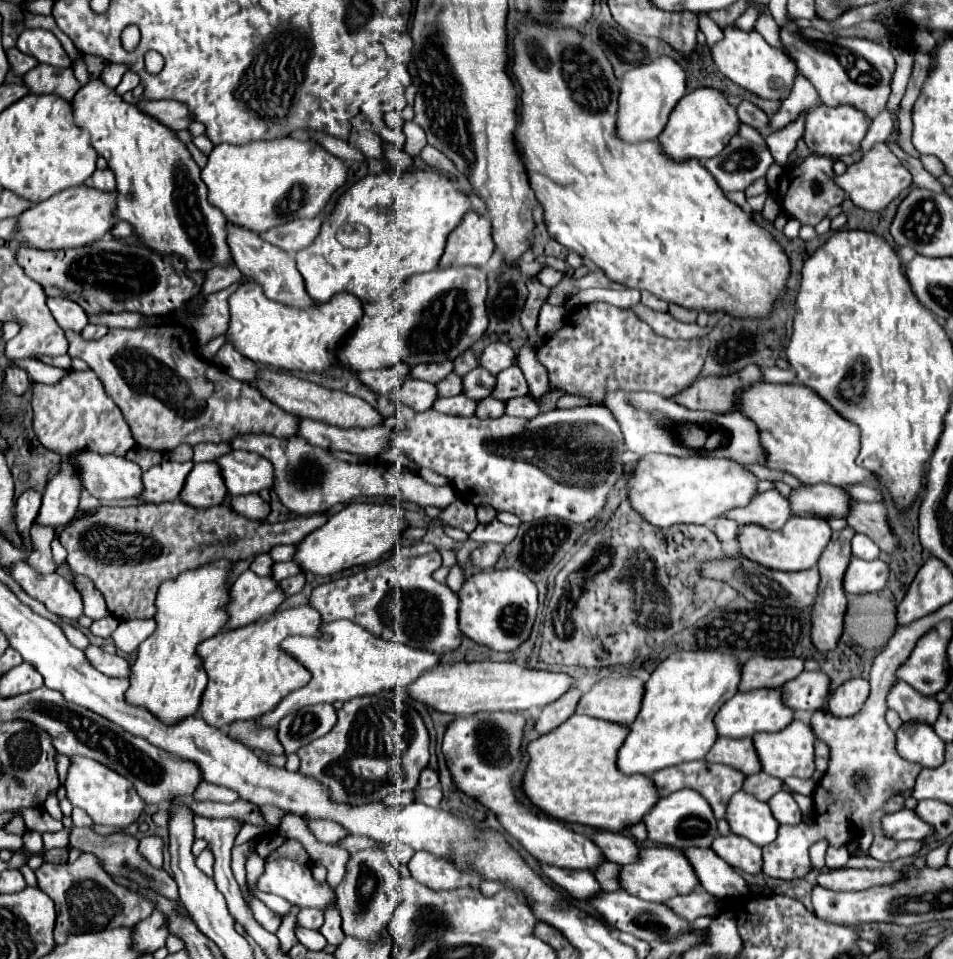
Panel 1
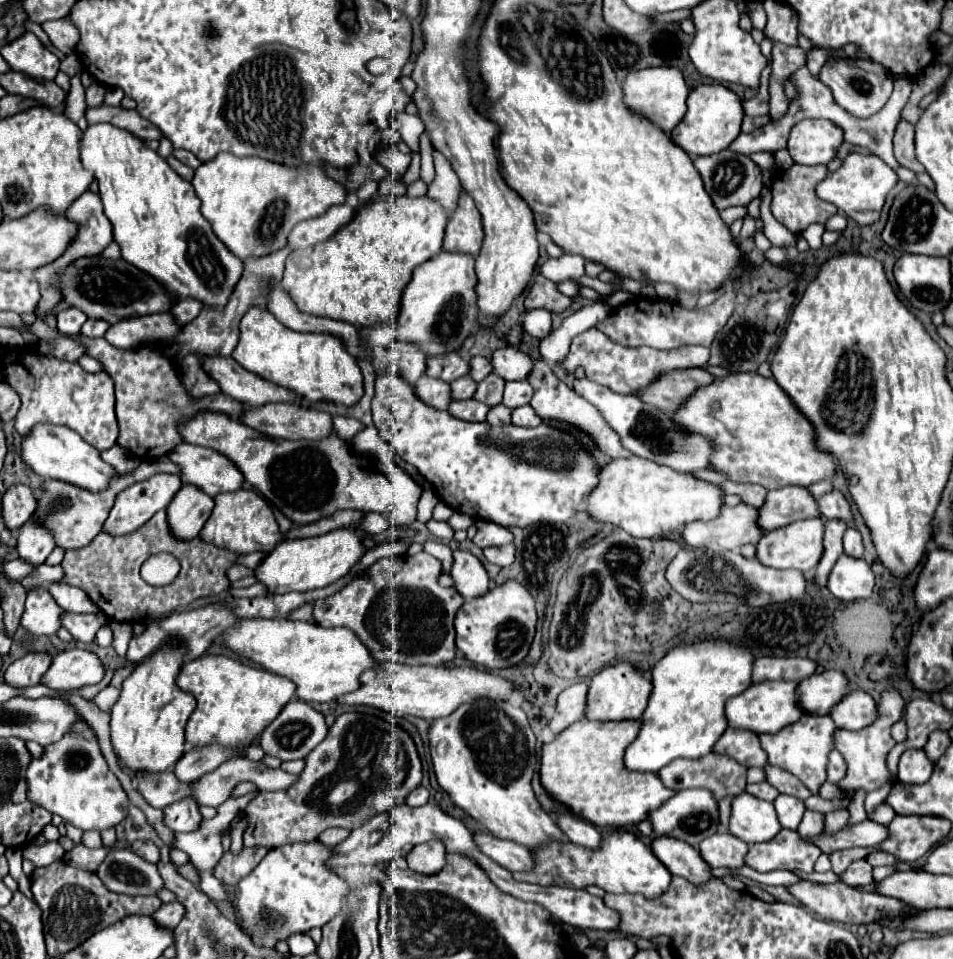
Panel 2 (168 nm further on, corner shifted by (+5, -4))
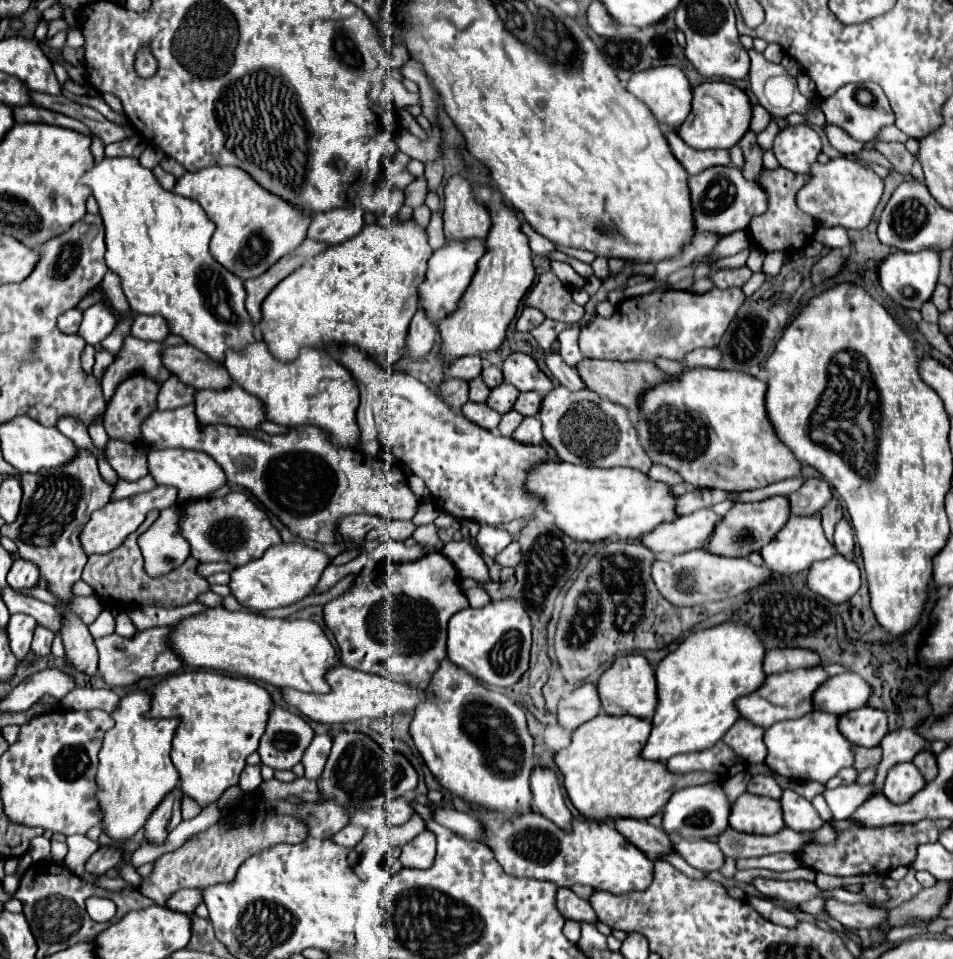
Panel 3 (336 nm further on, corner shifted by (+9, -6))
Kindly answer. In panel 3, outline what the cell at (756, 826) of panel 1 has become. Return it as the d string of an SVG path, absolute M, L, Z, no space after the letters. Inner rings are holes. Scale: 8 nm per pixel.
M749 792L741 794L731 808L729 824L739 832L757 832L757 834L777 834L785 828L783 810L779 800L765 796L751 796Z

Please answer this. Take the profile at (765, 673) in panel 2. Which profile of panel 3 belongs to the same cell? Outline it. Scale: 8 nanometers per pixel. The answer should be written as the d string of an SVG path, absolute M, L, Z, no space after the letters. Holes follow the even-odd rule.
M775 648L775 650L767 650L763 668L765 674L775 674L797 668L813 668L819 662L821 662L819 654L807 648Z

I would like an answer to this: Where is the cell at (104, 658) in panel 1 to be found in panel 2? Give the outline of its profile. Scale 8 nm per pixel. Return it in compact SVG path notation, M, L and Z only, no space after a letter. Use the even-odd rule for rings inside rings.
M73 648L59 652L41 684L55 690L79 690L89 684L99 684L105 678L105 666L95 652Z

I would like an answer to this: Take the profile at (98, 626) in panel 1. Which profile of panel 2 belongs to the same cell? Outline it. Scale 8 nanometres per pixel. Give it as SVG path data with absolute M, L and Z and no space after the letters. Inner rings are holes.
M65 612L63 614L63 626L71 632L71 636L75 640L81 642L93 642L97 630L105 624L105 616L99 614L73 614L73 612Z

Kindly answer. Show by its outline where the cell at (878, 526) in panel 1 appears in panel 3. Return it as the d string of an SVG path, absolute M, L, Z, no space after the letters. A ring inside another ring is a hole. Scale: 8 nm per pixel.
M803 478L803 484L797 492L791 492L789 506L795 516L815 516L831 498L831 486L823 478Z

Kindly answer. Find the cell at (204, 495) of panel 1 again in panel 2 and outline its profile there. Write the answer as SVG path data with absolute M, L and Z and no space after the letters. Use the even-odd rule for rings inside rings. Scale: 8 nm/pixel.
M181 486L167 506L171 532L181 540L195 538L211 516L213 504L213 498L207 498L203 490L195 490L195 486Z

